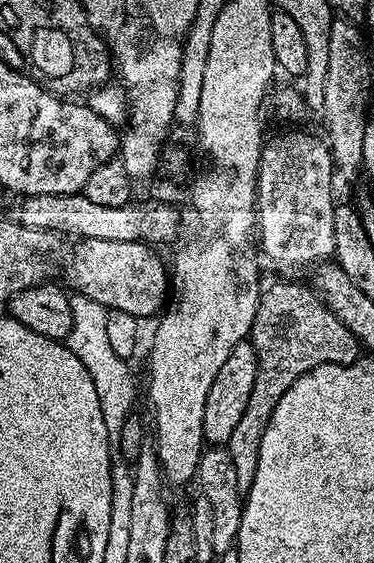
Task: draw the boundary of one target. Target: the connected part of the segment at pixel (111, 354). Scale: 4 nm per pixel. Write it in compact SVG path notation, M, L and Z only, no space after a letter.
M75 293L71 295L71 308L73 309L73 329L69 333L69 337L65 340L67 347L73 353L73 357L77 357L77 361L81 361L81 365L85 365L85 369L89 369L89 377L93 377L93 381L97 385L97 397L101 401L101 413L105 417L105 429L115 437L125 423L125 419L129 418L136 410L135 407L135 379L131 376L128 360L122 359L113 351L108 340L108 322L107 308L103 307L97 301L93 301L89 297Z

